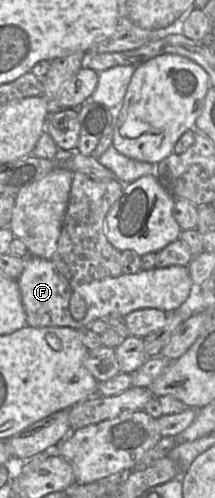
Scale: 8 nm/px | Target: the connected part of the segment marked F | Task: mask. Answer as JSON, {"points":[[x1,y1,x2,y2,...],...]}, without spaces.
{"points":[[34,256,26,257,24,271,17,283,26,312,27,326,74,329,86,327,96,319,106,320,111,314,125,317,144,308,174,312,187,300,194,285,186,266,169,266,140,270,135,274,123,273,73,287,57,270,52,260]]}

